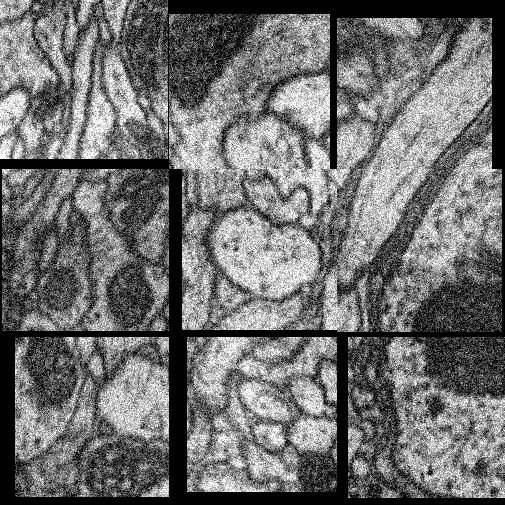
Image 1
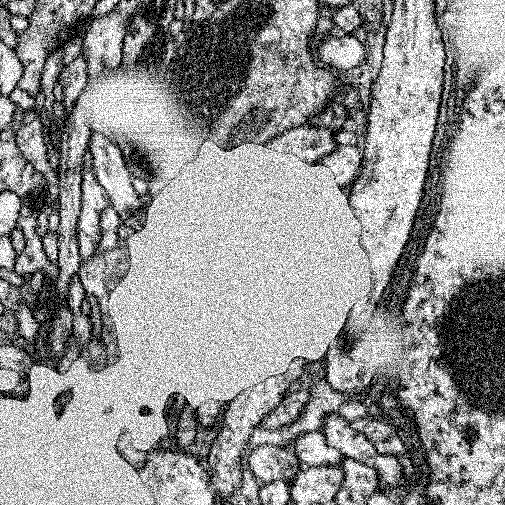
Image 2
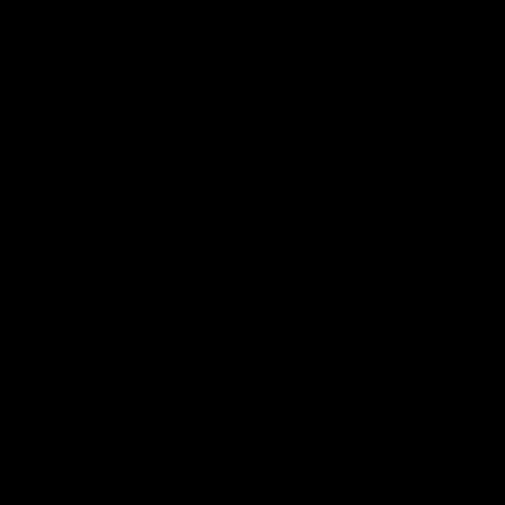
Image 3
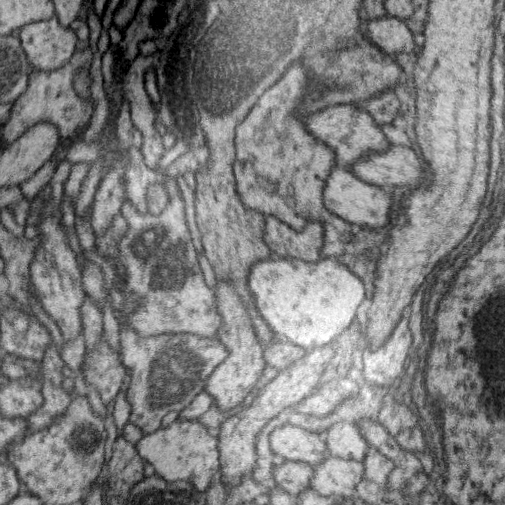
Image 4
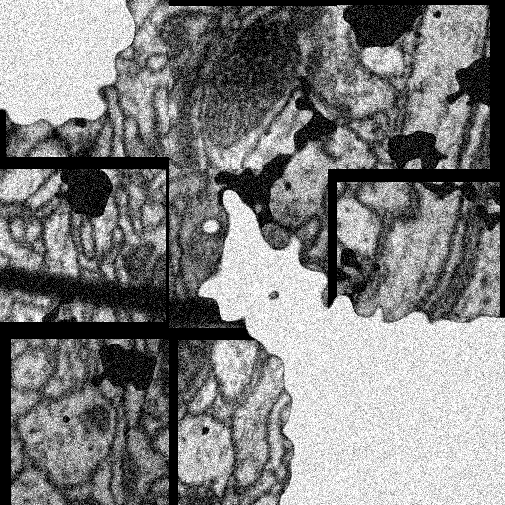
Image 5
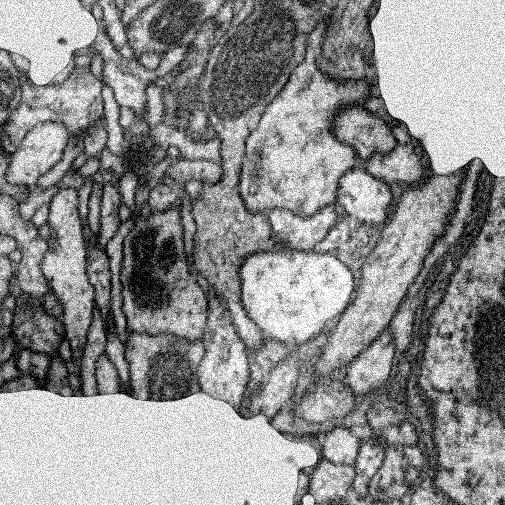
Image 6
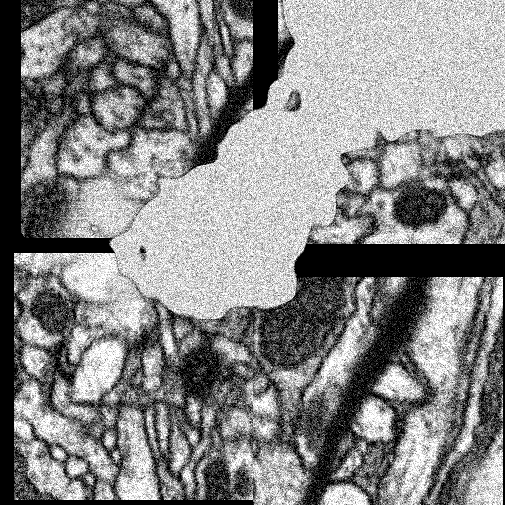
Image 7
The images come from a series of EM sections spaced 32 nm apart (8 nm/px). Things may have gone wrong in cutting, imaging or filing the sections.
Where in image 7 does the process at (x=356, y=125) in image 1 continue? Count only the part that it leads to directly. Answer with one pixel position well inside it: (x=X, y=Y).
(x=399, y=386)

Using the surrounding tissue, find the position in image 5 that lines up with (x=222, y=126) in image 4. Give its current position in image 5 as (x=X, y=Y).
(x=229, y=157)

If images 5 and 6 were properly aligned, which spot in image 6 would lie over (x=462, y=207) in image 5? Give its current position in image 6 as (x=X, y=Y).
(x=470, y=171)

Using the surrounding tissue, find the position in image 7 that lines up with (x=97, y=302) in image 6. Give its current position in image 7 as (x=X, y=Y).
(x=202, y=15)

